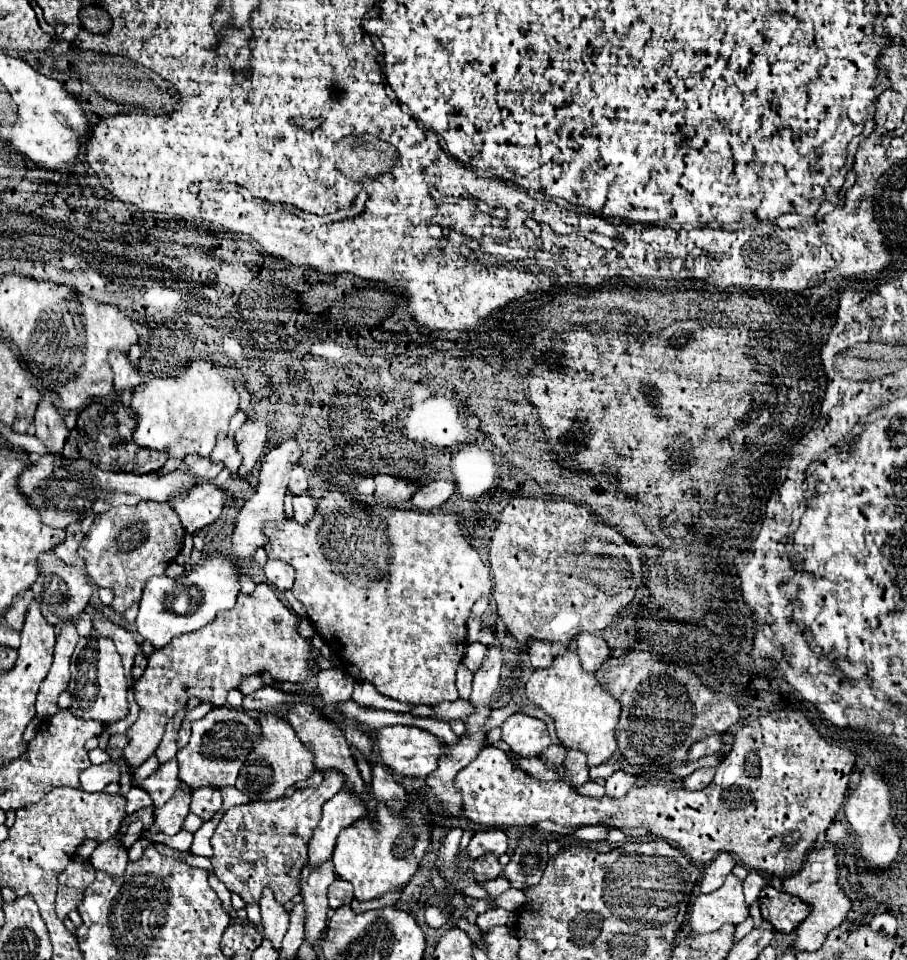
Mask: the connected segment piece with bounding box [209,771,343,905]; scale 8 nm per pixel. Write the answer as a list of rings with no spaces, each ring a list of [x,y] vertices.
[[[325,773],[321,787],[297,789],[291,797],[277,801],[255,801],[231,807],[223,813],[213,837],[213,873],[231,893],[239,893],[245,903],[259,903],[263,889],[271,889],[275,901],[285,905],[299,893],[299,873],[307,863],[307,843],[321,819],[321,805],[343,789],[343,775]]]

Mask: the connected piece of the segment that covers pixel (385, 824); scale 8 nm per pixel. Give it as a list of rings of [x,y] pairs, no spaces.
[[[409,795],[409,807],[403,817],[393,817],[389,809],[379,803],[377,819],[363,817],[339,833],[331,861],[335,865],[337,877],[353,885],[355,899],[371,901],[409,883],[419,867],[419,861],[431,847],[431,821],[427,817],[427,811],[429,809],[421,799]]]

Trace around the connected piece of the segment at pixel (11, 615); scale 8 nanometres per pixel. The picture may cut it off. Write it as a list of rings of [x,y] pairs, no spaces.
[[[17,599],[5,613],[7,625],[19,631],[23,627],[23,621],[25,621],[25,611],[27,611],[27,603],[23,599]]]

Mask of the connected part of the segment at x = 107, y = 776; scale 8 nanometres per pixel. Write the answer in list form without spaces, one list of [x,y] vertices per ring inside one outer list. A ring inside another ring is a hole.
[[[123,757],[109,759],[107,763],[101,763],[101,765],[91,765],[89,769],[85,769],[85,773],[81,773],[81,789],[87,793],[103,791],[107,783],[121,779],[123,769],[129,769]]]

